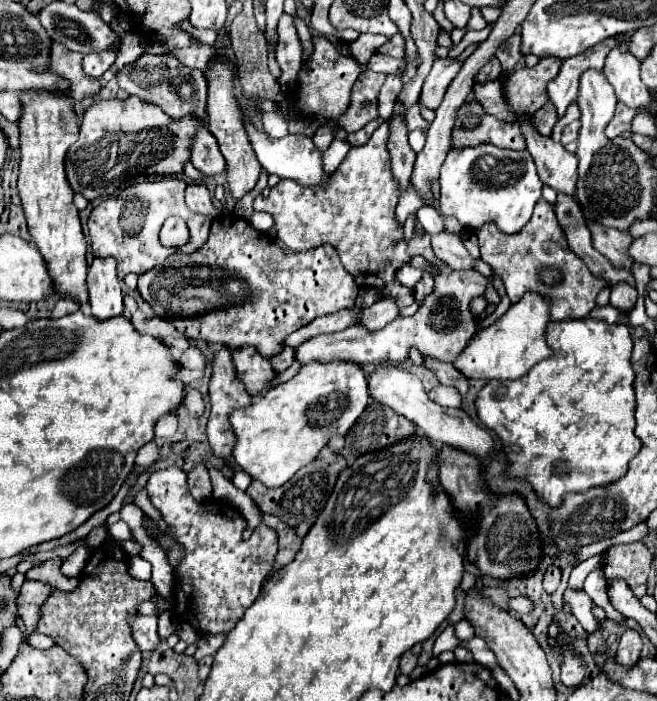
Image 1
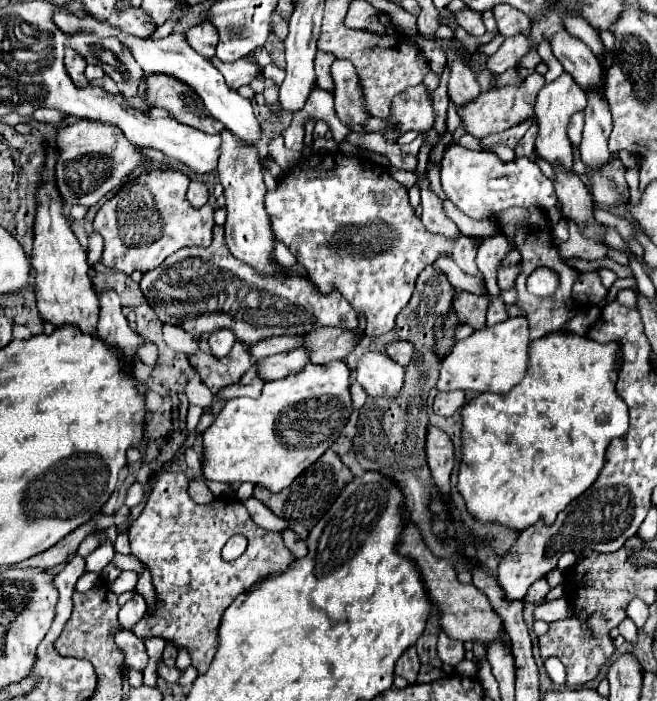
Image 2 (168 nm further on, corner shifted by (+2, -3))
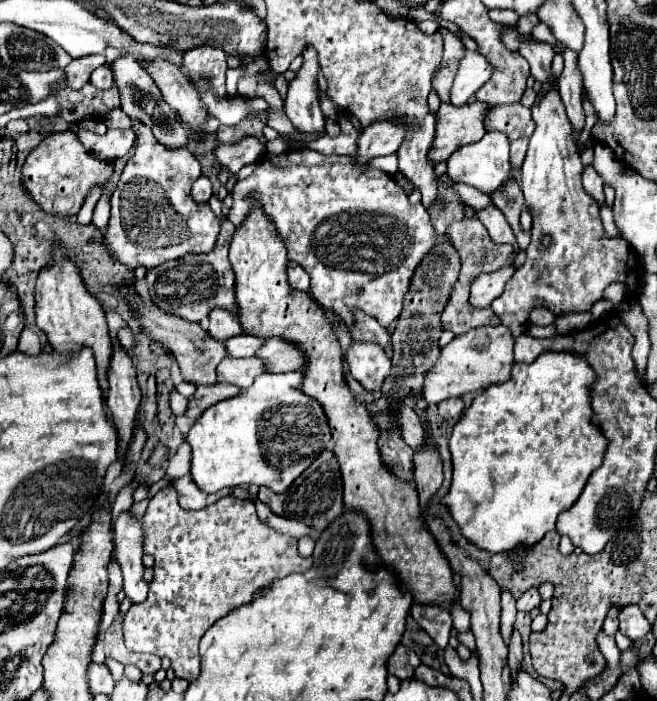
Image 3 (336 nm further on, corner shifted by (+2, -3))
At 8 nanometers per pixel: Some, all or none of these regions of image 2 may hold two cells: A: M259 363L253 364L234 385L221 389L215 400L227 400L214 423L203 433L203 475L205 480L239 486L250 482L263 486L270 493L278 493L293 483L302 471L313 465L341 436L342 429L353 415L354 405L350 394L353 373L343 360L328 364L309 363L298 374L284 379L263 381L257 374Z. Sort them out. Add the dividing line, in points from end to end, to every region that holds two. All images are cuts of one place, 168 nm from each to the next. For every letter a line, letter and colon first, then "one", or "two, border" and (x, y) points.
A: two, border (266, 381), (258, 397), (240, 396), (227, 400)

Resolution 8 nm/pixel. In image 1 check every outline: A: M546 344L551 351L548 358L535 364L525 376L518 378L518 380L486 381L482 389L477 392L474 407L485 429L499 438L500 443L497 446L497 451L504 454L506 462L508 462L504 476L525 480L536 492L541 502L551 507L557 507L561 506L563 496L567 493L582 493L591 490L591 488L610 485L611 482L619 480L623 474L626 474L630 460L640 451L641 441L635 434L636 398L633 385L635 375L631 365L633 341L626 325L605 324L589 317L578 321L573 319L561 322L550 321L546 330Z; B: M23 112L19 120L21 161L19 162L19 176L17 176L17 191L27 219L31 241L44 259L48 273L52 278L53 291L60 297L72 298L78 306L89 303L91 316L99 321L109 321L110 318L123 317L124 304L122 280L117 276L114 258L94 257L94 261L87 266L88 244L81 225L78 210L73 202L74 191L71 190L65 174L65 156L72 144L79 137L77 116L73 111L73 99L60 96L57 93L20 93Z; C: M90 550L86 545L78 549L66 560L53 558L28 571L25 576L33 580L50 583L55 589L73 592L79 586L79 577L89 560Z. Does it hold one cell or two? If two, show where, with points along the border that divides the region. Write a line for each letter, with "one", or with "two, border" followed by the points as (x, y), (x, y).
A: one
B: two, border (88, 266), (86, 268), (88, 302)
C: two, border (63, 560), (59, 567), (61, 572), (68, 577), (78, 577)

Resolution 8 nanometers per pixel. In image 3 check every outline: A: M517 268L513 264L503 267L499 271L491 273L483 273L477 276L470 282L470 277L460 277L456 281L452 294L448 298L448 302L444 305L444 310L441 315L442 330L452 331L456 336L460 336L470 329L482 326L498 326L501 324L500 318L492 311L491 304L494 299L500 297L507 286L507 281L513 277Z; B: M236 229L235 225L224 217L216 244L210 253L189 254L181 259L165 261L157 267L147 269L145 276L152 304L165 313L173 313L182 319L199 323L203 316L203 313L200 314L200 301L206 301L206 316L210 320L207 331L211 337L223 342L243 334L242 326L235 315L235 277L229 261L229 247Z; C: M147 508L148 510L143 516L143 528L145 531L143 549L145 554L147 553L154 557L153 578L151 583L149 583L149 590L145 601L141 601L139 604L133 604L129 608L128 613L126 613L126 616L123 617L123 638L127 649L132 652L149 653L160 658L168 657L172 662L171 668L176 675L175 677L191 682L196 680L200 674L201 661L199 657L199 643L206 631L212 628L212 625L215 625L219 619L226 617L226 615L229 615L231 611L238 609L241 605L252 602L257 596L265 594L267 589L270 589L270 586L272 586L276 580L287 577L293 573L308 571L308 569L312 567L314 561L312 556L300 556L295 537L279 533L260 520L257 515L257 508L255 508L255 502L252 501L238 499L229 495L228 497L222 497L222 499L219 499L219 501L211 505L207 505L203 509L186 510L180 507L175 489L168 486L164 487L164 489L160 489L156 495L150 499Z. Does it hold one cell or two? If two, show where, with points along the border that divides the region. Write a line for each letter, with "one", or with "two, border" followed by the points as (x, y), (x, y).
A: two, border (471, 282), (469, 284), (468, 300), (475, 307), (490, 308)
B: two, border (234, 312), (227, 308), (214, 307), (206, 313)
C: one

